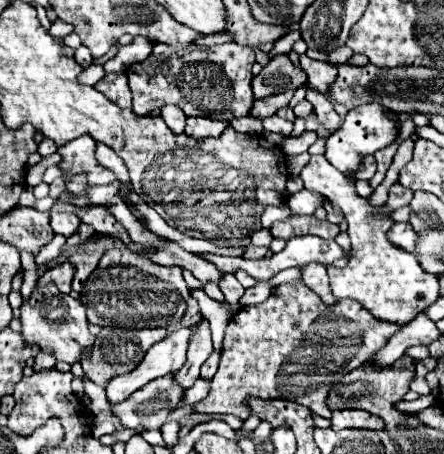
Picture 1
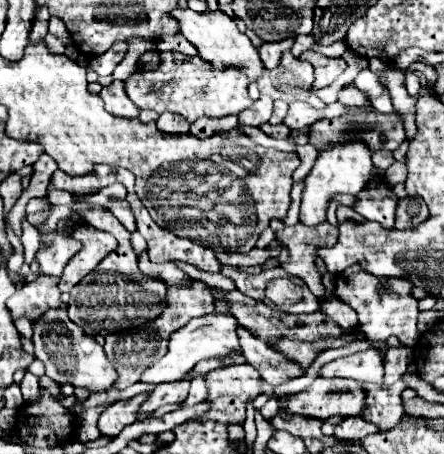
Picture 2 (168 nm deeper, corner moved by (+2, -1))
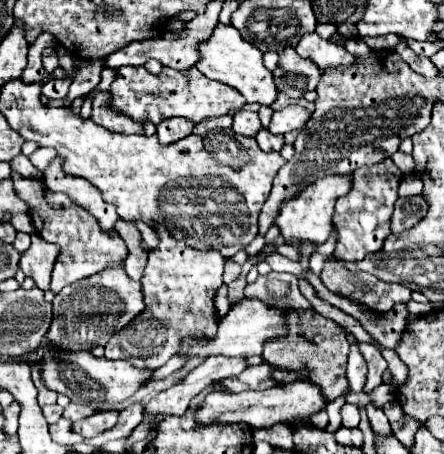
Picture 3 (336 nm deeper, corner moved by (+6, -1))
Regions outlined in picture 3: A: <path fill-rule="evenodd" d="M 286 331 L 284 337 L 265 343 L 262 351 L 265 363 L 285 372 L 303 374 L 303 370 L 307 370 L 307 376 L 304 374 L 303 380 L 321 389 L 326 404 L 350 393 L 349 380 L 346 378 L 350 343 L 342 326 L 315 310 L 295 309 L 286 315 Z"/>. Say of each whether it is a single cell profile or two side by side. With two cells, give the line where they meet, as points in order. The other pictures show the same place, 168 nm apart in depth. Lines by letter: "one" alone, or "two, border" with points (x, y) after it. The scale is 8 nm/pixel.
A: one

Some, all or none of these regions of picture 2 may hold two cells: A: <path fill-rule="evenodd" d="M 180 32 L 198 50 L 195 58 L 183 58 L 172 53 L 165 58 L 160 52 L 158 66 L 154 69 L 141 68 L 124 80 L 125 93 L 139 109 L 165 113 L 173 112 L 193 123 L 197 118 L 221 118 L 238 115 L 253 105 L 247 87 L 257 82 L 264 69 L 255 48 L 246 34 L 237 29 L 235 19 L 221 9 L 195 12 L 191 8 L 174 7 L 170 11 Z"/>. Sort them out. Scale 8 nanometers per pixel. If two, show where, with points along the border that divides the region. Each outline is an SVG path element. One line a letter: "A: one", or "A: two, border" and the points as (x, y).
A: two, border (198, 54), (216, 68), (230, 65), (237, 67), (250, 82)

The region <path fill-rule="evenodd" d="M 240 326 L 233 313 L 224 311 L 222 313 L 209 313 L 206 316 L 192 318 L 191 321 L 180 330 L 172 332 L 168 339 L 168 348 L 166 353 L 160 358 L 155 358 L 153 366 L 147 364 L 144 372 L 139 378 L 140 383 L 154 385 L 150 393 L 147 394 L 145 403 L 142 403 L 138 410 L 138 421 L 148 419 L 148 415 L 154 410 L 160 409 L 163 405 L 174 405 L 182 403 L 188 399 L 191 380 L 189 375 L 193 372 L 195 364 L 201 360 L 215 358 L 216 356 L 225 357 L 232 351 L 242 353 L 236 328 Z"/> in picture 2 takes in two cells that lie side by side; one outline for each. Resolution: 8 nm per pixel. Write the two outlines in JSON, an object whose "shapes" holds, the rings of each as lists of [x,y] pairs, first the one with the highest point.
{"shapes":[[[[229,311],[192,318],[180,330],[172,332],[168,339],[166,353],[160,358],[155,358],[153,366],[151,363],[147,364],[138,382],[146,385],[174,382],[185,377],[189,370],[192,370],[195,364],[201,360],[214,359],[216,356],[225,357],[232,351],[242,353],[238,334],[236,334],[236,328],[239,326],[233,313]]],[[[193,369],[189,370],[181,380],[154,385],[150,393],[147,394],[146,402],[142,403],[141,409],[138,410],[138,421],[148,419],[148,415],[153,413],[154,410],[160,409],[160,406],[182,403],[185,399],[188,399],[191,372],[193,372]]]]}

